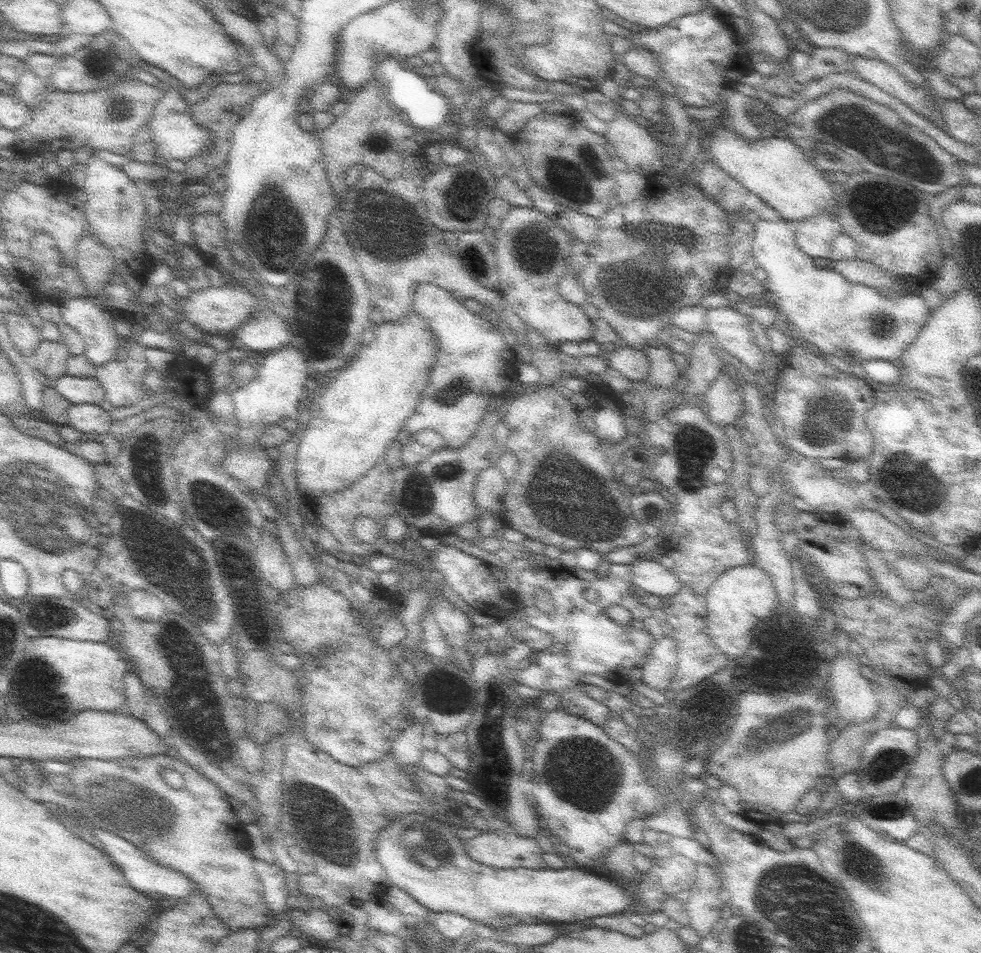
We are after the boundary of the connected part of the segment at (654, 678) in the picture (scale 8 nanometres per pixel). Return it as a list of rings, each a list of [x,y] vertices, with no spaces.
[[[671,634],[655,640],[647,662],[643,664],[643,684],[659,694],[669,696],[669,682],[673,680],[677,664],[677,644]]]

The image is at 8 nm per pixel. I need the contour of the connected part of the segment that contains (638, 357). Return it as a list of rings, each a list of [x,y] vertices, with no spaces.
[[[627,346],[627,348],[611,352],[607,356],[607,366],[629,376],[637,384],[647,376],[649,360],[647,360],[647,354],[645,354],[643,348],[629,348]]]

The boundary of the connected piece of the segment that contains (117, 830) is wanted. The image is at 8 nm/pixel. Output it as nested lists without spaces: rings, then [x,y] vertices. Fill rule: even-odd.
[[[157,754],[149,758],[121,758],[121,760],[65,760],[73,764],[73,770],[65,774],[73,784],[73,796],[79,800],[79,808],[83,818],[95,828],[117,834],[145,854],[149,854],[163,868],[173,868],[175,872],[183,872],[195,884],[199,884],[201,892],[213,906],[219,920],[229,928],[229,932],[237,932],[239,928],[257,928],[269,926],[275,922],[273,912],[265,906],[265,888],[261,878],[255,872],[255,858],[251,856],[249,838],[245,834],[245,826],[235,816],[235,804],[229,796],[209,778],[205,778],[199,770],[189,766],[185,760],[173,754]],[[165,770],[177,770],[185,784],[179,790],[173,790],[165,784]]]

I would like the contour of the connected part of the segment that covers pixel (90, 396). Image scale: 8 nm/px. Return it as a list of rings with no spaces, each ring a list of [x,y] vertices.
[[[65,374],[53,382],[53,388],[71,404],[101,404],[105,400],[105,388],[95,376],[77,378]]]

